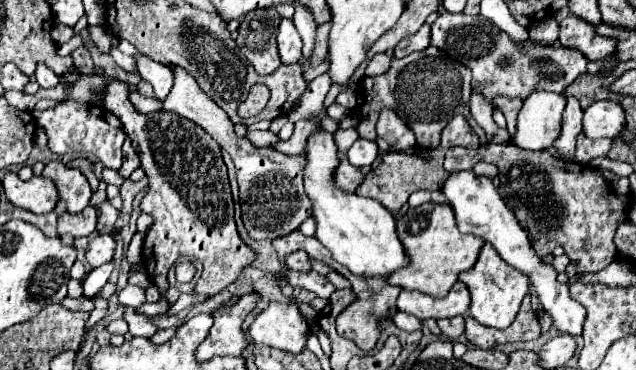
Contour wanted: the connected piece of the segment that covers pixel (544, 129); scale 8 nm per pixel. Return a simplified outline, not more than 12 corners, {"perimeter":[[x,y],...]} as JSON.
{"perimeter":[[534,92],[518,114],[516,144],[550,148],[566,98]]}

